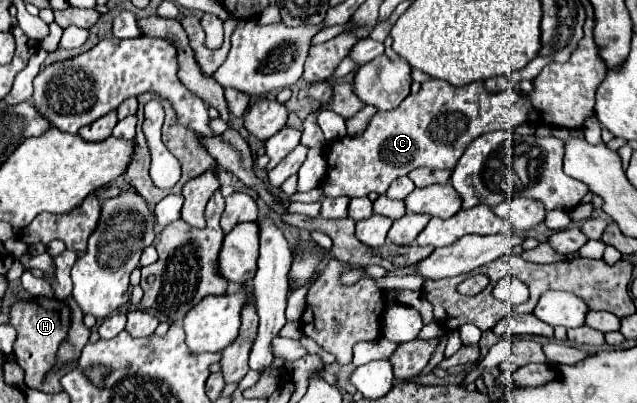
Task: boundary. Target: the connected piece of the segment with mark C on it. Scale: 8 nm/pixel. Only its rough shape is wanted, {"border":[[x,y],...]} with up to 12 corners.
{"border":[[594,20],[528,94],[428,80],[324,146],[326,196],[384,194],[414,168],[532,122],[582,128],[606,64]]}

